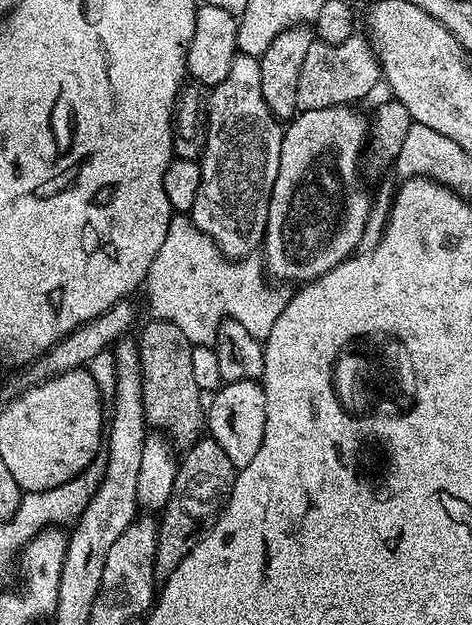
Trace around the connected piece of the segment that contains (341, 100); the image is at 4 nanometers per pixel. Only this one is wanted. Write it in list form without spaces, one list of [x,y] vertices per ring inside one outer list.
[[[353,35],[339,44],[325,43],[316,39],[310,45],[302,63],[296,104],[301,110],[306,111],[349,106],[362,101],[381,77],[382,72],[375,48],[365,36]]]

